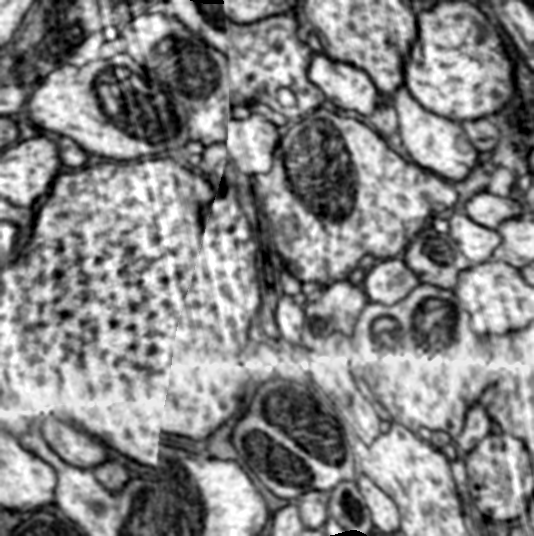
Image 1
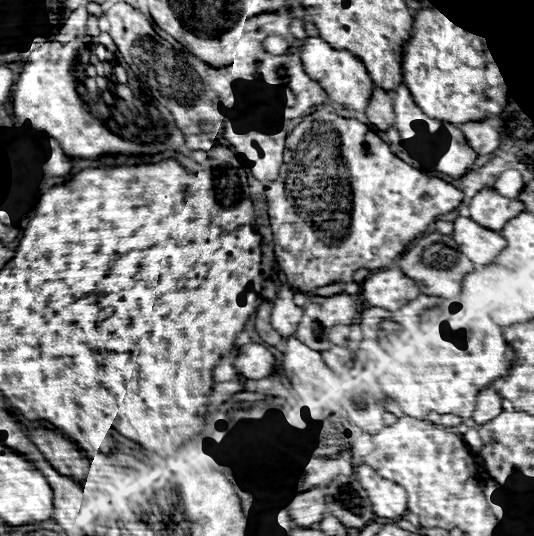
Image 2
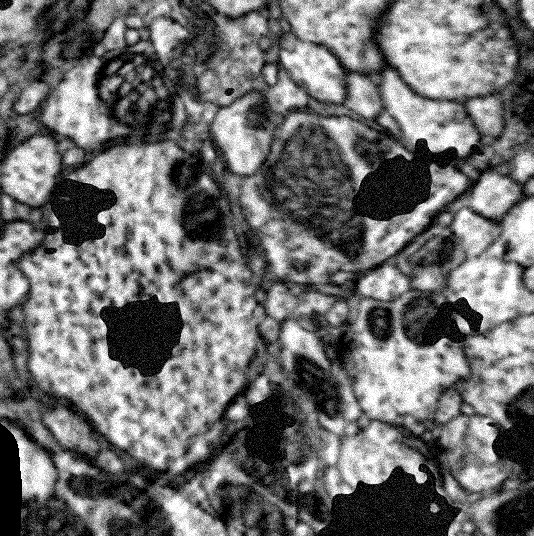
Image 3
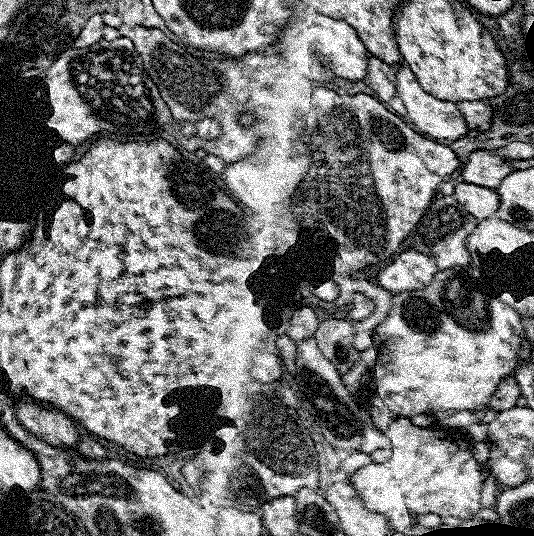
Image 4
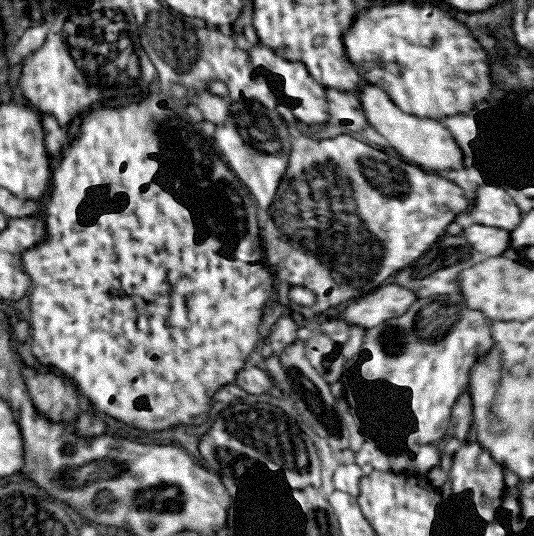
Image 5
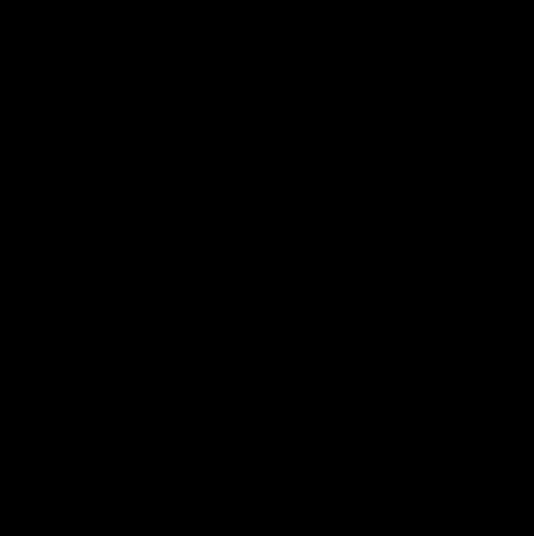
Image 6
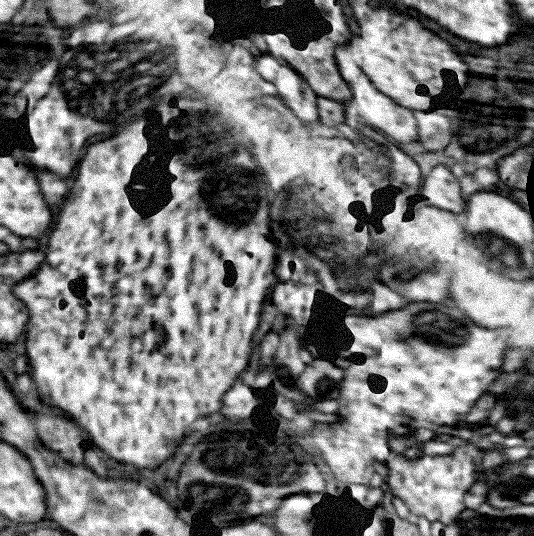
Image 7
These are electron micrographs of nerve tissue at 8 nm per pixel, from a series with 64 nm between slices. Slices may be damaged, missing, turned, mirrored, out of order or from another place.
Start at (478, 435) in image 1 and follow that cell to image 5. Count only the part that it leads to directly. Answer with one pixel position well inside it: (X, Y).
(461, 418)

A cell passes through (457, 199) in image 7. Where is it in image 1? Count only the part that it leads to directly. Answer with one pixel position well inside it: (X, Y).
(486, 210)

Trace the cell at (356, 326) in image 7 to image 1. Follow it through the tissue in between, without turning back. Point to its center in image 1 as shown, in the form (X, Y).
(389, 283)

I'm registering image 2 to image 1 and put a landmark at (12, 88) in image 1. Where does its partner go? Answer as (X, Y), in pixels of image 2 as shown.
(0, 67)

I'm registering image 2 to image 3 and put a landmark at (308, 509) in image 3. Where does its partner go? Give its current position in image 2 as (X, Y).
(336, 500)

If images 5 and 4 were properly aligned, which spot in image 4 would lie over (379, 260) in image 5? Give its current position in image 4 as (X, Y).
(388, 225)

